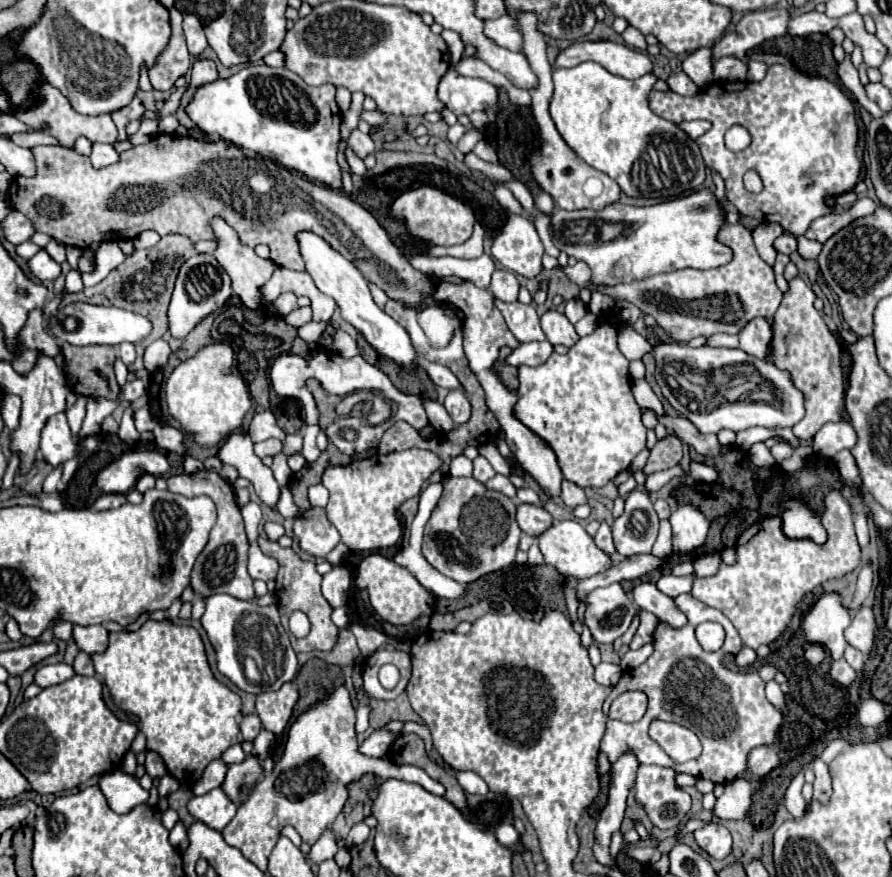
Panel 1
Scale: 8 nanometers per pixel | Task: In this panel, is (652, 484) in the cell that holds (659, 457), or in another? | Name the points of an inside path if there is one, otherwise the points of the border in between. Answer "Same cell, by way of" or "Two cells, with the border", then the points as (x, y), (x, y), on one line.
Two cells, with the border (647, 476), (651, 475), (652, 473), (668, 470), (679, 465)

